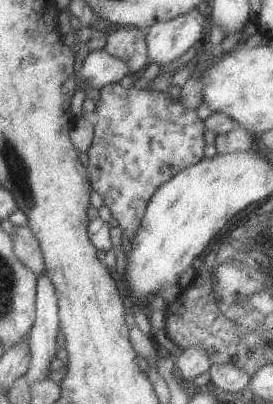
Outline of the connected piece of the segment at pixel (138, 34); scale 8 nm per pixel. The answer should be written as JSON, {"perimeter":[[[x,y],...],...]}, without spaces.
{"perimeter":[[[120,26],[107,35],[103,51],[128,65],[128,74],[136,73],[148,62],[146,30],[133,26]]]}

